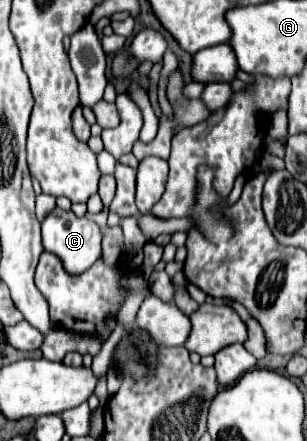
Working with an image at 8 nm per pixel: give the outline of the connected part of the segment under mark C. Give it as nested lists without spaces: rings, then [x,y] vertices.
[[[55,208],[49,212],[41,222],[41,236],[45,250],[57,254],[71,274],[83,272],[83,268],[89,268],[101,256],[102,234],[99,226],[85,217],[75,216],[71,210]]]

